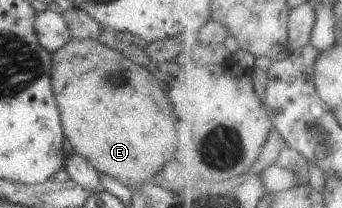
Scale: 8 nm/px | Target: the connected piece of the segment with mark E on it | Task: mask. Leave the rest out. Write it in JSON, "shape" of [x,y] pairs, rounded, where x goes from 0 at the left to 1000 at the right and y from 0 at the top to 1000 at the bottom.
{"shape":[[[208,183],[193,216],[175,226],[155,255],[152,322],[146,332],[146,389],[152,394],[152,447],[170,447],[170,524],[175,524],[175,563],[181,563],[181,601],[187,601],[184,644],[193,678],[211,697],[219,736],[243,745],[289,827],[333,851],[365,894],[415,889],[421,870],[442,870],[444,851],[468,822],[471,803],[512,769],[515,736],[515,563],[503,563],[503,505],[485,476],[480,428],[462,409],[462,389],[444,370],[444,351],[409,313],[392,313],[357,255],[313,216],[295,207],[284,188],[222,188]]]}

